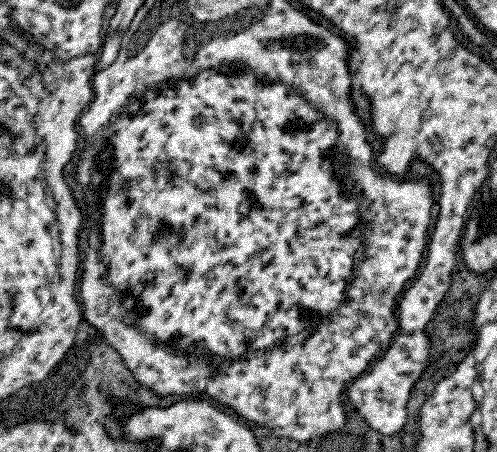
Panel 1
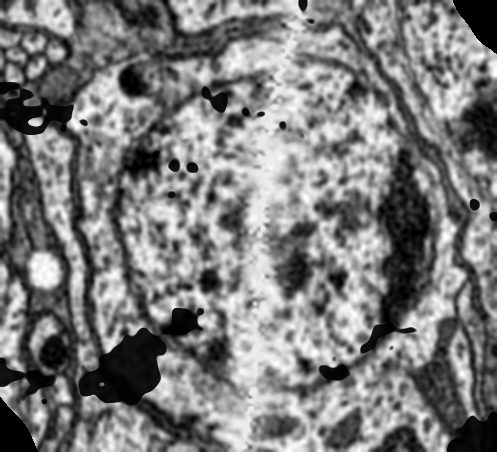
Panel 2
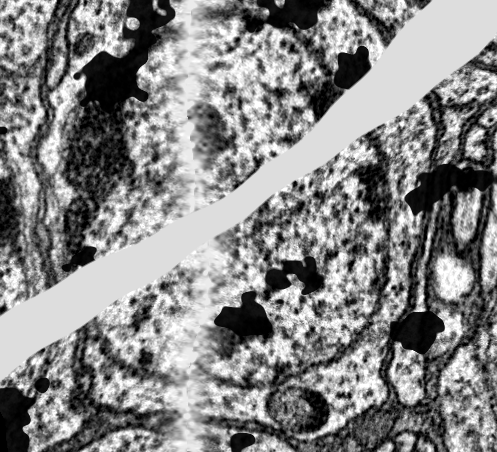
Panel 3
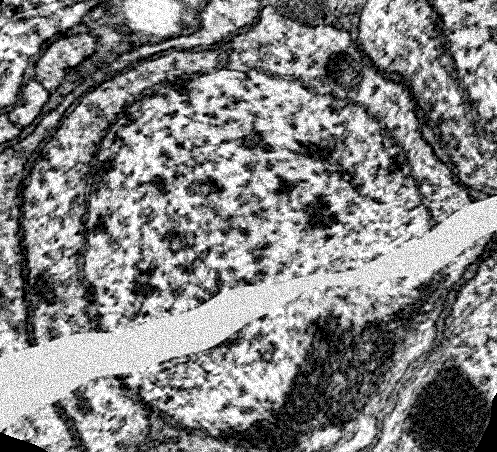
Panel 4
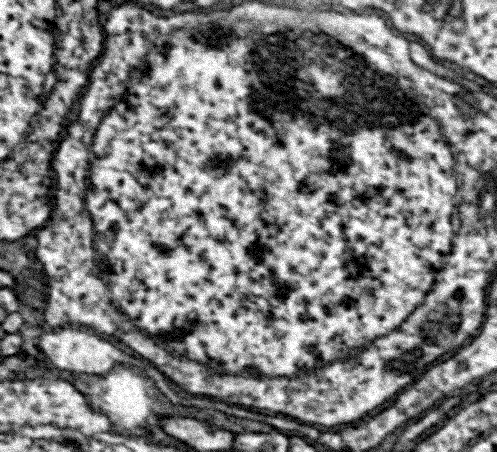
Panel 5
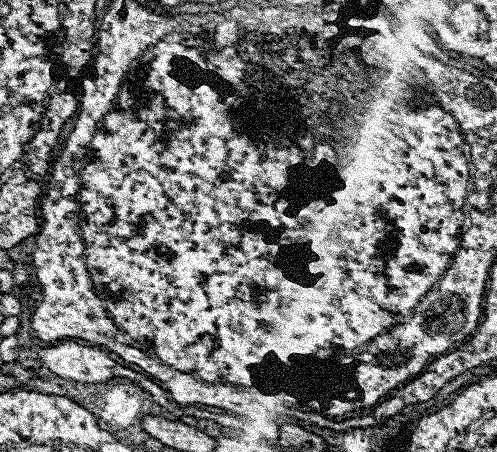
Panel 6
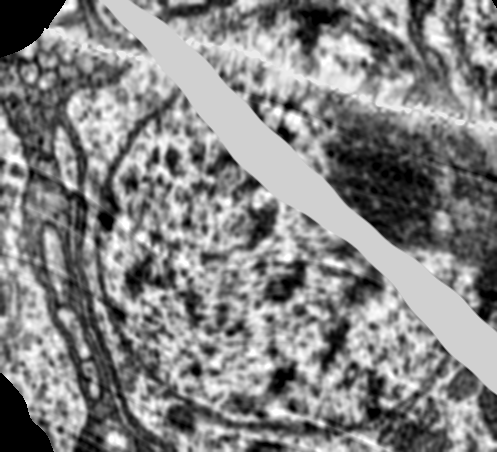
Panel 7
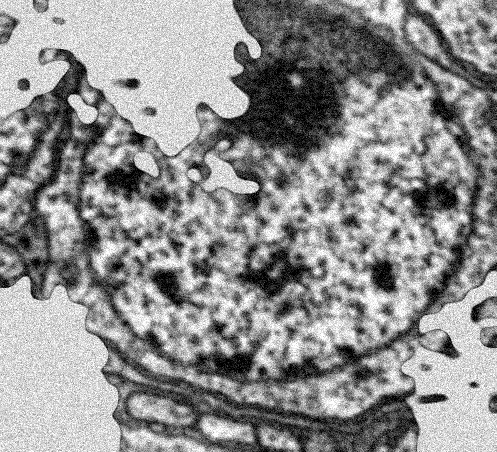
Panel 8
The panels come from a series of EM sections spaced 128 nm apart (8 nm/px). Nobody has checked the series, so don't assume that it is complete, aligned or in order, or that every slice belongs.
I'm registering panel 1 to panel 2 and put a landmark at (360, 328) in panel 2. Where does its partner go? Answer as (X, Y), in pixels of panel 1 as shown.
(200, 76)

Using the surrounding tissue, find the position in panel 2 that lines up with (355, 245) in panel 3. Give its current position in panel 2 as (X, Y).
(154, 262)

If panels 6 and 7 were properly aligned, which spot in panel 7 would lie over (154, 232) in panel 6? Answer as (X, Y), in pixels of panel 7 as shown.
(196, 178)

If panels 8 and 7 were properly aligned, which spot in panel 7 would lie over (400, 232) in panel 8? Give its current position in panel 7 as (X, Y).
(336, 364)

